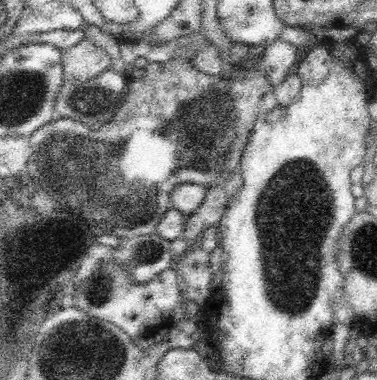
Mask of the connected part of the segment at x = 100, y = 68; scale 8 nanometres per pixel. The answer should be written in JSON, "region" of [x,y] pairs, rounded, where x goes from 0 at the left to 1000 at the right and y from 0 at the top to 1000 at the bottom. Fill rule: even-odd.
{"region":[[[228,100],[164,134],[172,213],[228,213],[263,200],[292,174],[289,139]]]}

